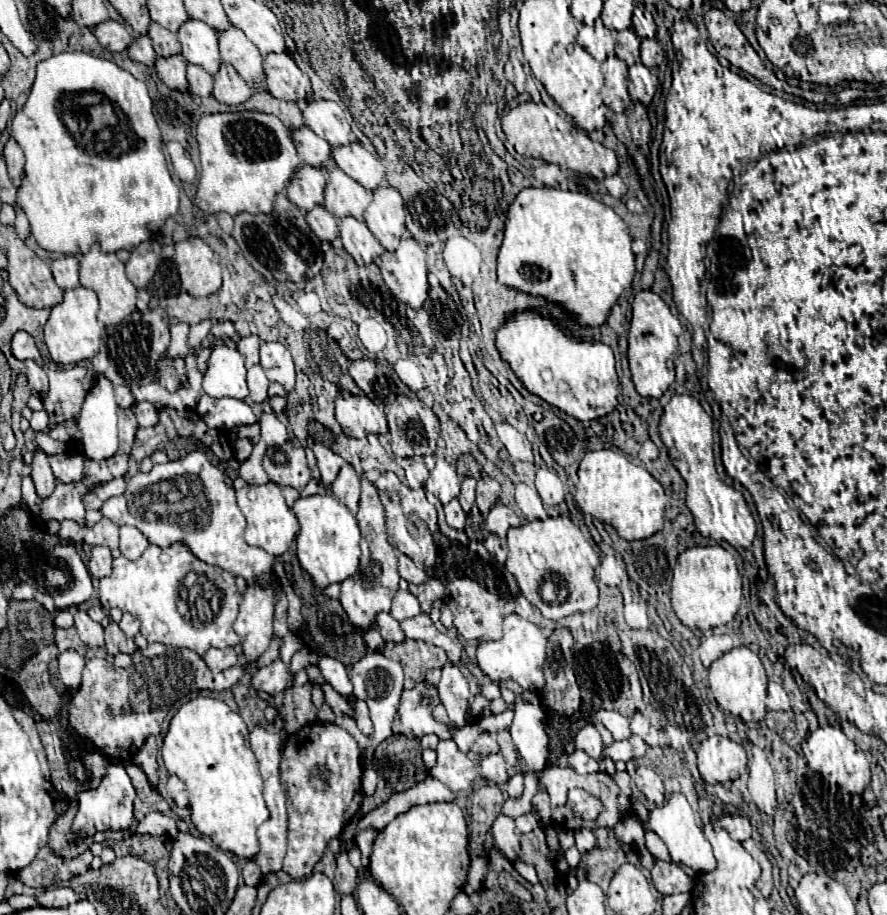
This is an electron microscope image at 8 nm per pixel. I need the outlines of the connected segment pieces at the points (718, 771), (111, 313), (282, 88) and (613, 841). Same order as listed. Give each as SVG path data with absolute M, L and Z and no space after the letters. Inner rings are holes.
M711 736L697 750L697 768L707 784L735 780L747 770L745 748L731 738Z
M93 244L91 250L81 258L79 278L81 278L81 286L91 288L97 294L97 298L99 298L99 314L97 314L97 318L103 324L107 324L107 326L119 324L123 318L131 316L131 312L135 310L137 290L125 276L125 264L115 254L101 252L99 244Z
M267 54L263 58L265 90L279 100L301 102L309 98L309 76L297 68L289 54Z
M597 828L595 834L599 834L597 848L587 852L581 858L579 866L587 872L587 878L591 882L595 882L603 890L607 890L611 878L615 876L615 872L619 870L621 864L630 862L640 867L640 861L634 850L625 850L623 844L615 836L611 836L609 828Z

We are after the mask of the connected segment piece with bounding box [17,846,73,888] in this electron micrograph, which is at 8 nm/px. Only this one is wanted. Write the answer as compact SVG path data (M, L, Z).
M45 846L39 850L37 858L17 876L21 878L23 884L31 888L47 888L59 880L69 880L73 874L69 872L69 864L61 856L53 854L49 846Z

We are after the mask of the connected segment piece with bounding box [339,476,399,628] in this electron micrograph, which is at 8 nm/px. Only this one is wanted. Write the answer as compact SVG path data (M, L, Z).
M365 476L361 478L361 502L359 502L359 512L357 512L357 524L361 528L361 566L355 576L347 578L341 582L341 604L351 620L353 626L359 628L369 628L379 612L389 612L391 600L397 592L399 584L399 572L397 572L397 554L395 548L387 542L387 514L385 508L379 500L377 488L373 482L369 482Z

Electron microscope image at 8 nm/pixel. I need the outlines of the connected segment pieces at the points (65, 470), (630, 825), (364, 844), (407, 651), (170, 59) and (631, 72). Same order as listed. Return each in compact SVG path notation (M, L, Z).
M57 454L49 456L53 474L61 482L73 482L83 476L83 458L79 454Z
M633 818L621 820L621 822L613 828L613 832L615 832L615 836L617 836L619 840L623 840L623 842L627 842L627 844L631 844L631 846L639 846L639 848L645 846L645 832L643 832L643 828L639 826L639 822L633 820Z
M367 828L367 830L361 830L357 836L355 836L355 844L361 852L361 862L363 862L363 868L367 870L369 866L369 856L373 852L373 842L375 842L375 836L377 836L377 830L375 828Z
M403 640L399 644L385 642L383 654L403 666L405 688L413 688L415 684L423 682L429 668L443 668L447 662L443 648L423 640Z
M175 54L175 56L159 56L157 62L155 62L155 70L157 70L157 76L173 90L179 90L179 92L187 92L187 78L185 78L185 66L187 66L187 60L181 56L181 54Z
M642 63L628 68L628 93L633 102L649 104L657 90L658 78Z

